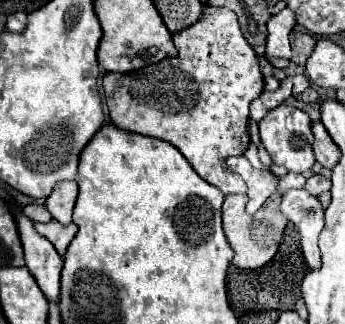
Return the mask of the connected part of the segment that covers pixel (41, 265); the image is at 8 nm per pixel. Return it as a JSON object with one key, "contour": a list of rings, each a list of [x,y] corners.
{"contour":[[[18,214],[16,224],[18,224],[20,240],[22,240],[22,246],[24,246],[24,260],[26,260],[28,270],[36,278],[44,296],[50,302],[58,304],[60,270],[62,270],[64,260],[60,258],[56,248],[44,236],[40,236],[34,230],[30,218],[26,218],[24,214]]]}

